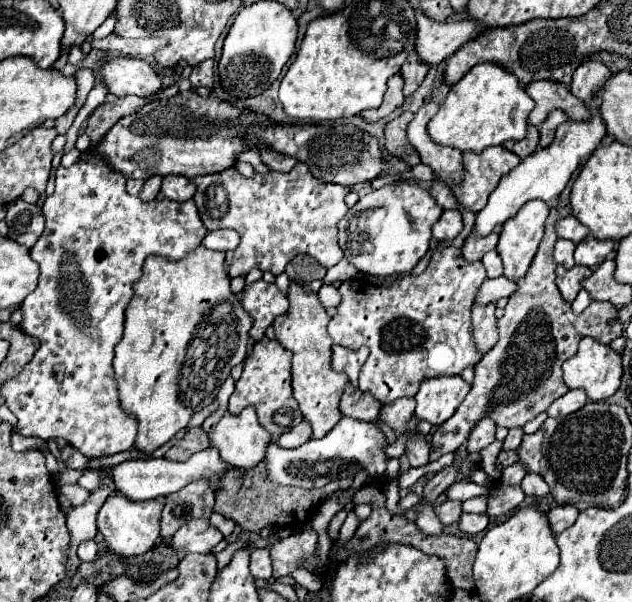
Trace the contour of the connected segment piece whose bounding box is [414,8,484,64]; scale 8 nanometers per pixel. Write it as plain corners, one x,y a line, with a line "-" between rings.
420,8
414,10
417,21
416,44
420,46
420,58
424,58
428,64
440,64
484,32
484,26
480,26
476,20
438,24
426,18

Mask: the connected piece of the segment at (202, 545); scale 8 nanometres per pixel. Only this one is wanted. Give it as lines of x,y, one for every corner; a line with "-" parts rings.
194,518
172,536
172,548
188,554
210,554
222,538
224,536
206,518

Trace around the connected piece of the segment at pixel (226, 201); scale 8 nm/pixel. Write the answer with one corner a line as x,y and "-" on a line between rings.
296,164
288,174
270,172
254,174
252,178
244,178
236,168
228,168
220,174
196,178
194,184
198,186
194,202
204,226
232,228
242,238
234,250
230,278
246,276
252,266
278,276
296,254
308,254
326,268
342,260
336,224
348,212
344,196
350,190
320,182
310,174
308,166

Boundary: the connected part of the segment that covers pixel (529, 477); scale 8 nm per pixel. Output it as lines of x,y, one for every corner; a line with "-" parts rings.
526,474
522,480
522,490
528,496
546,496
550,492
548,484
544,482
544,478
540,478
540,474

